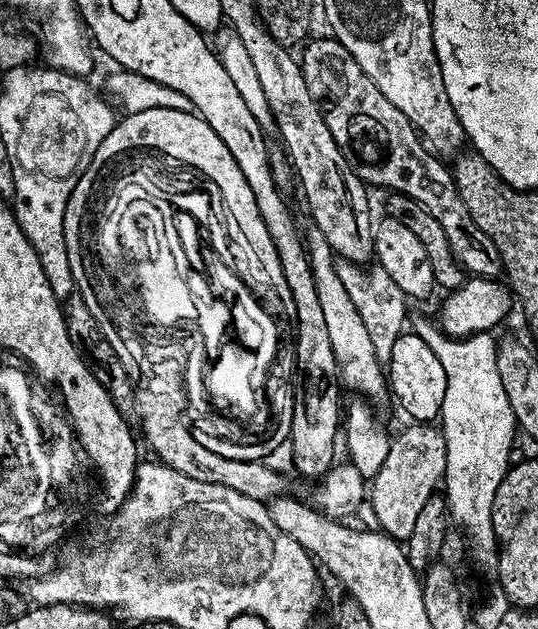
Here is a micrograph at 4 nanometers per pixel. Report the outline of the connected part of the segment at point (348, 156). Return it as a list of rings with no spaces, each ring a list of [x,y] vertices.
[[[334,36],[326,37],[312,37],[302,47],[304,50],[303,58],[301,54],[301,65],[305,84],[319,106],[329,132],[333,132],[333,140],[337,140],[337,148],[341,148],[348,168],[368,187],[388,186],[388,191],[417,200],[417,204],[421,204],[429,212],[429,216],[439,221],[445,237],[449,239],[449,248],[453,248],[453,256],[463,265],[468,275],[498,279],[503,274],[503,261],[499,258],[497,244],[493,244],[493,240],[489,240],[489,236],[485,236],[485,232],[481,232],[481,228],[473,224],[473,216],[469,216],[469,208],[465,208],[465,200],[461,200],[457,192],[455,176],[448,163],[428,149],[415,125],[405,116],[405,112],[401,112],[401,108],[393,108],[393,104],[385,100],[381,88],[377,88],[377,84],[373,84],[373,80],[365,76],[361,64],[353,60],[350,52]]]

